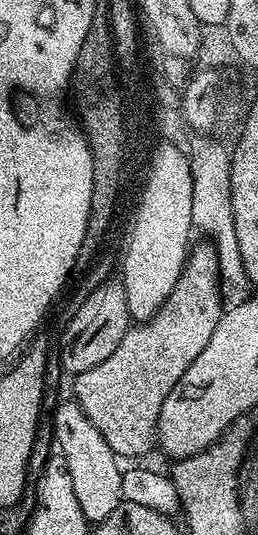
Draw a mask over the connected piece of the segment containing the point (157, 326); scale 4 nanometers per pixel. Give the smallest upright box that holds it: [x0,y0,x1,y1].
[73,241,222,457]

